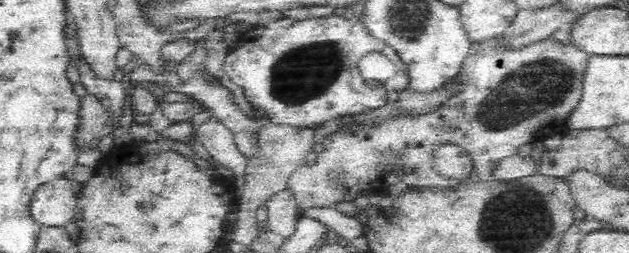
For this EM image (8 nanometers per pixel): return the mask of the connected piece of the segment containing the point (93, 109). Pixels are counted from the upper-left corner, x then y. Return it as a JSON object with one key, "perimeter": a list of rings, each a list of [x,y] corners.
{"perimeter":[[[88,93],[80,100],[80,120],[74,134],[76,151],[80,152],[82,148],[89,147],[93,140],[100,139],[107,131],[108,124],[106,109],[96,97]]]}

